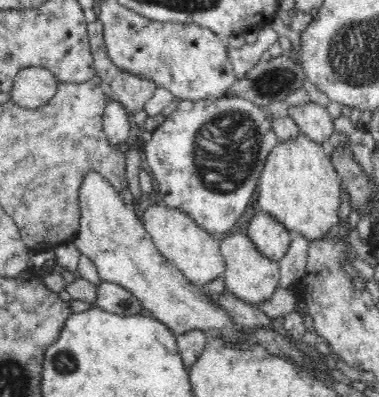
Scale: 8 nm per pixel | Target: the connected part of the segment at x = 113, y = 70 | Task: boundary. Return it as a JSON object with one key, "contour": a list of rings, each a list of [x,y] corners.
{"contour":[[[96,20],[87,24],[89,32],[89,41],[95,54],[95,60],[97,61],[96,67],[99,71],[96,73],[96,80],[99,82],[101,89],[107,96],[108,100],[120,101],[123,108],[126,111],[136,113],[142,111],[149,98],[152,98],[157,86],[154,86],[152,82],[145,81],[144,78],[138,78],[134,74],[125,73],[125,70],[116,68],[109,59],[109,55],[104,49],[104,41],[102,40],[101,22]]]}

